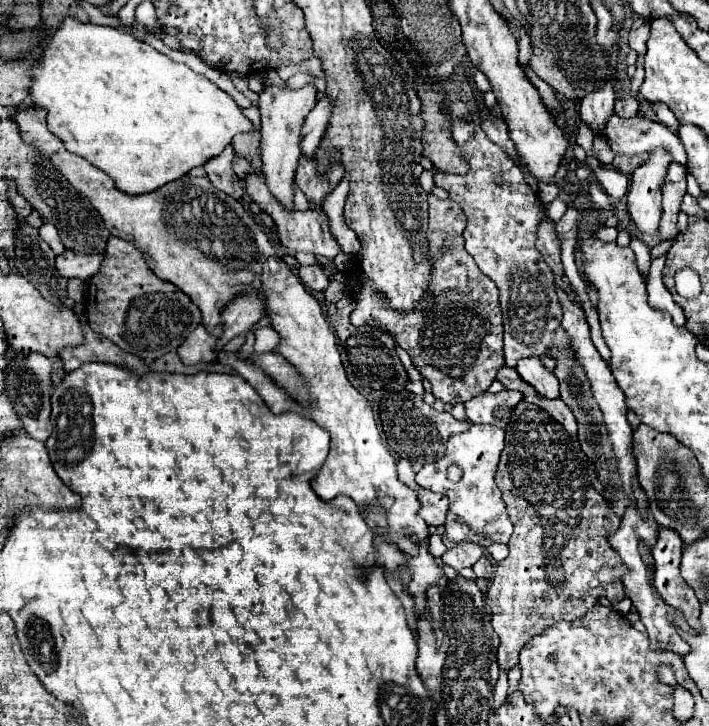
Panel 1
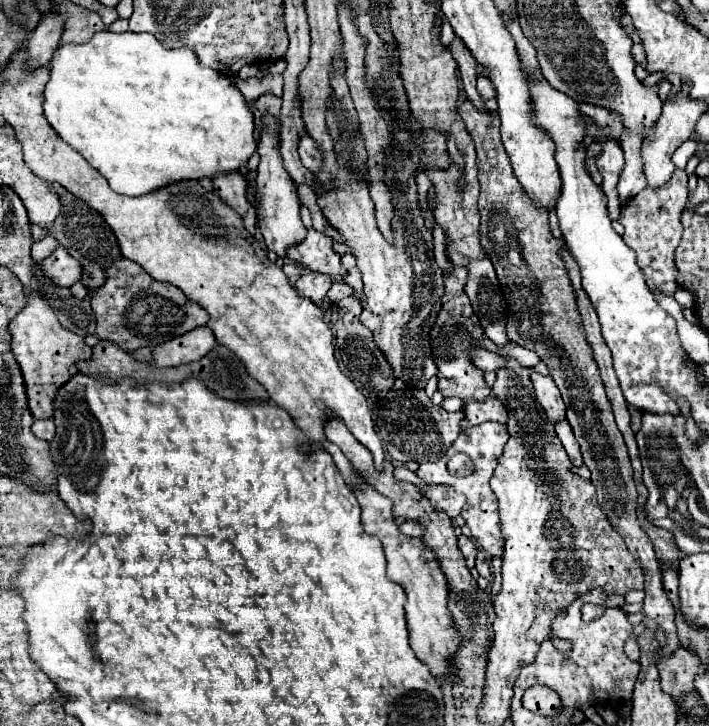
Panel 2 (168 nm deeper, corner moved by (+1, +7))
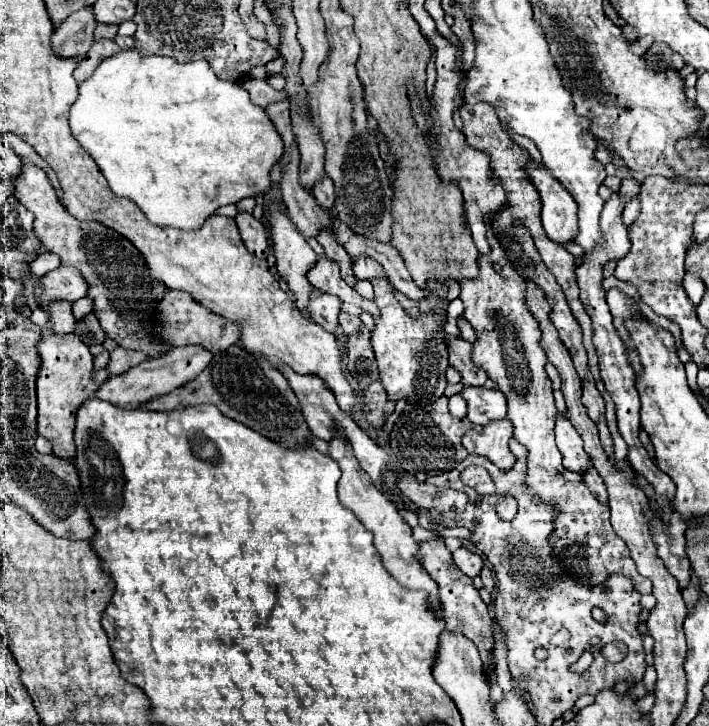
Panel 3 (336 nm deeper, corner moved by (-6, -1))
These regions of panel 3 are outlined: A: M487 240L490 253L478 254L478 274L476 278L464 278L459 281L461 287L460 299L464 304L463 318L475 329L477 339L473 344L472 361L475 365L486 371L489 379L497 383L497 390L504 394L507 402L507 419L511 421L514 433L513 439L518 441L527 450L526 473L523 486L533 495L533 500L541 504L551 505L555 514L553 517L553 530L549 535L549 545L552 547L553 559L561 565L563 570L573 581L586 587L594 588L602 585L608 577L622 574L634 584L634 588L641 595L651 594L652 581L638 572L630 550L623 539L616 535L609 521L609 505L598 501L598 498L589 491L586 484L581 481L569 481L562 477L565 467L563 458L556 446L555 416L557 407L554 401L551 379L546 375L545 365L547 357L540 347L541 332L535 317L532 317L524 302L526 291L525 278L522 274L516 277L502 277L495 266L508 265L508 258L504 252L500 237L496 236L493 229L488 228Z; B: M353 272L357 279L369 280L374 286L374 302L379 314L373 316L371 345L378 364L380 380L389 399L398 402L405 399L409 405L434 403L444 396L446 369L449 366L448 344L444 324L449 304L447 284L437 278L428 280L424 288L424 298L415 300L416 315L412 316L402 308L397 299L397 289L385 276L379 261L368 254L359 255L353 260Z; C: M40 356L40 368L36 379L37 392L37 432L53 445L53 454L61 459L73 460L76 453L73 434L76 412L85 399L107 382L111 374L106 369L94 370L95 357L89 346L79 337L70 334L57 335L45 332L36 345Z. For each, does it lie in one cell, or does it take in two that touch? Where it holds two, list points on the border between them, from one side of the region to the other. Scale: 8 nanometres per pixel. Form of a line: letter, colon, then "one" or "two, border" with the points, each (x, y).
A: one
B: one
C: one

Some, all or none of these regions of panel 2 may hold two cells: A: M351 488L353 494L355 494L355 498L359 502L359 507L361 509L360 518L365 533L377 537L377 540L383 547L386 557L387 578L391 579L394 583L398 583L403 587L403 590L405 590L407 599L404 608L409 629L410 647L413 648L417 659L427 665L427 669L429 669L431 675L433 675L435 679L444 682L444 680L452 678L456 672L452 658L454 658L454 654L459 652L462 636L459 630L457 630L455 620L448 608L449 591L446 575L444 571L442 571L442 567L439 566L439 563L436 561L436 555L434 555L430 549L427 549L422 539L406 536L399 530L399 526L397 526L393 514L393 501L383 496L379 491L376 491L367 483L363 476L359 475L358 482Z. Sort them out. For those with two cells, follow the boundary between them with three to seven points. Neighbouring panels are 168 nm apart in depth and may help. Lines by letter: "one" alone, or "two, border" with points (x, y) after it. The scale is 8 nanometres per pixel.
A: one

